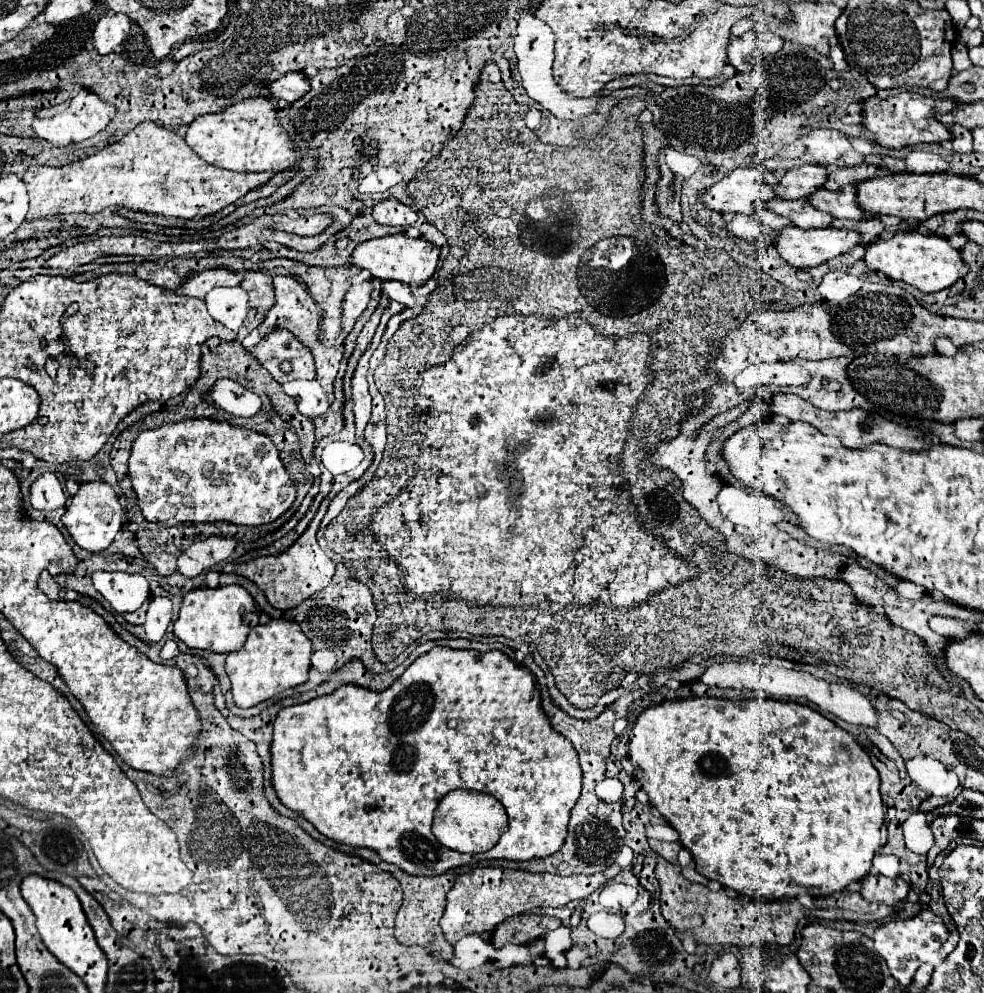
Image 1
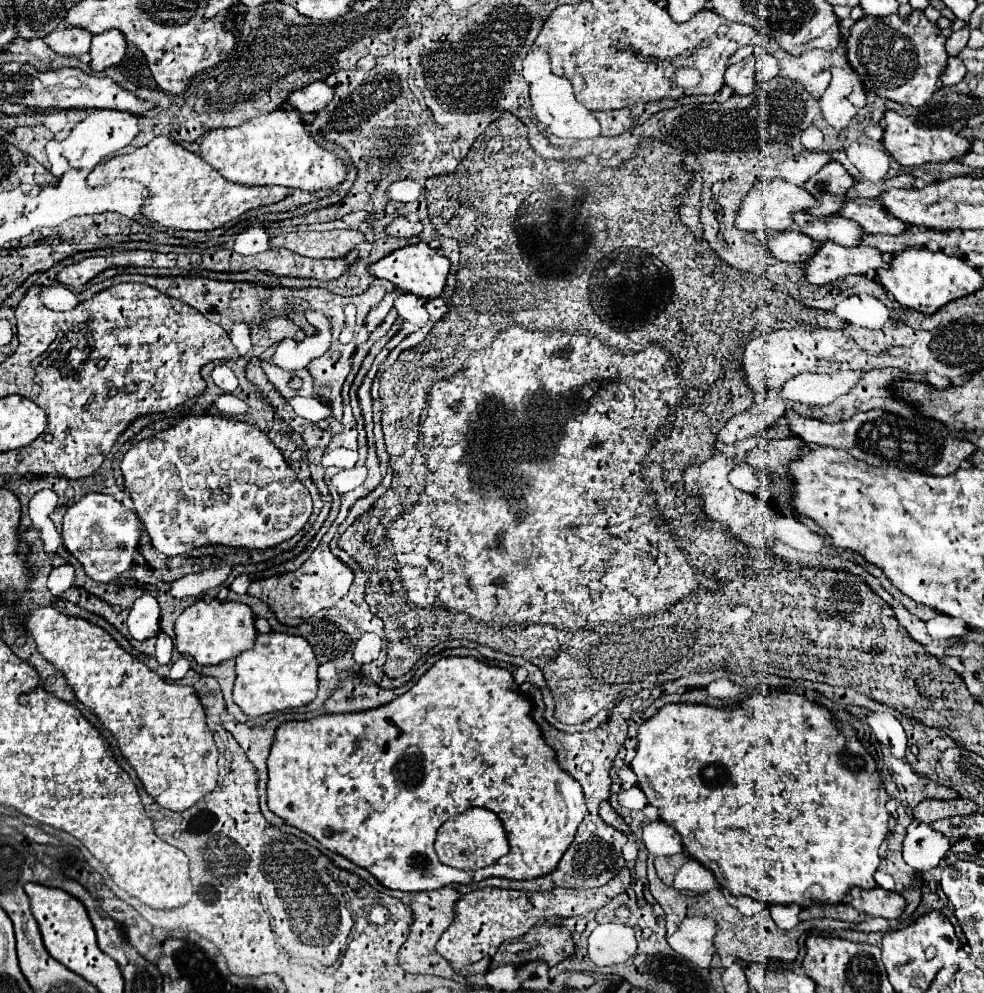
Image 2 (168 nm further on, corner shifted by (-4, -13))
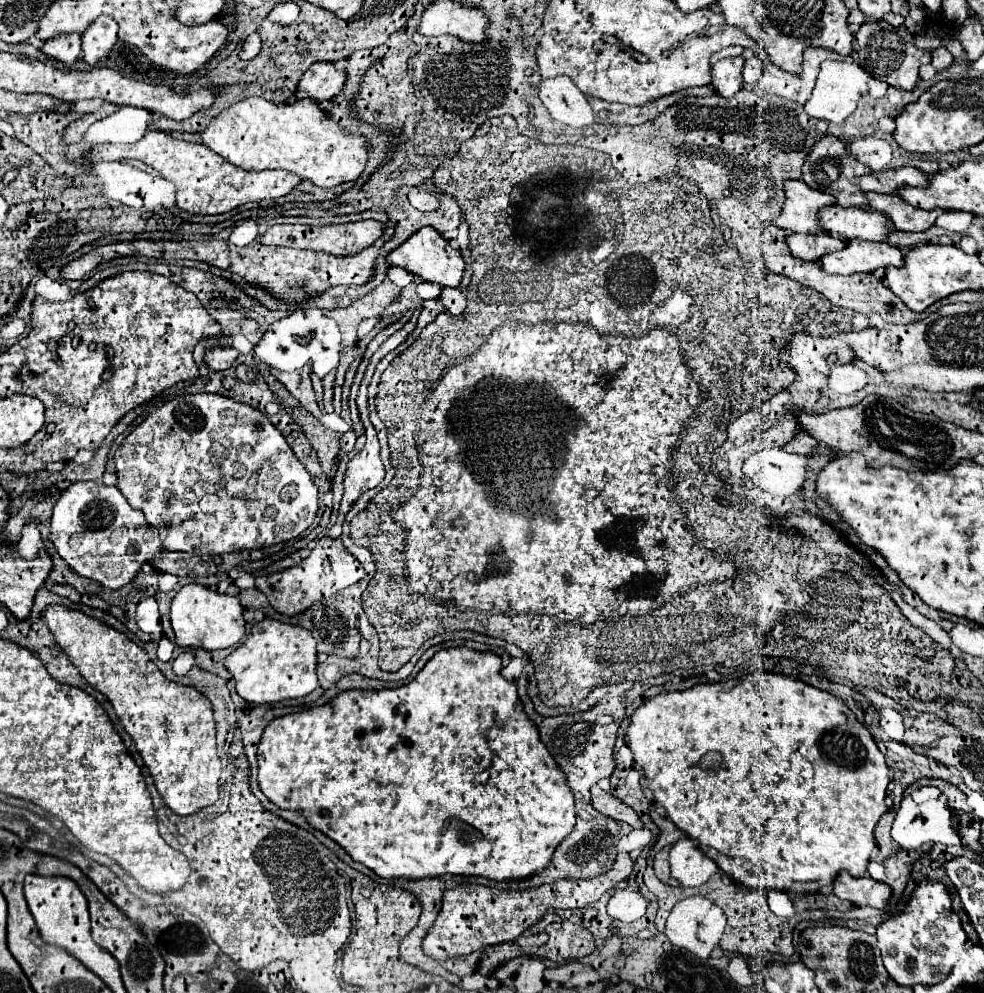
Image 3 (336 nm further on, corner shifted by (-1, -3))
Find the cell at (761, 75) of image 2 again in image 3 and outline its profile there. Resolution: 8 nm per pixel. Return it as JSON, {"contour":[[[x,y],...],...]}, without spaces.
{"contour":[[[753,56],[753,58],[745,60],[745,68],[743,68],[743,86],[745,86],[745,88],[751,88],[751,86],[759,80],[761,72],[763,72],[763,62],[761,62],[759,58]]]}

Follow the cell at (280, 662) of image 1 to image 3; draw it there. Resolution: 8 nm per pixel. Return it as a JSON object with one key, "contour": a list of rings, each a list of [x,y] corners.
{"contour":[[[263,618],[251,628],[239,648],[225,658],[225,668],[237,682],[237,694],[247,702],[271,704],[287,698],[301,698],[317,688],[315,640],[307,628]]]}

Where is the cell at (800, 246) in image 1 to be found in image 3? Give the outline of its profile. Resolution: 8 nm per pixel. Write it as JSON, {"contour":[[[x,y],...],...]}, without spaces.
{"contour":[[[849,240],[847,248],[841,252],[825,254],[821,258],[823,270],[827,274],[855,274],[855,272],[875,272],[877,268],[899,266],[903,262],[903,252],[885,242],[863,242]]]}

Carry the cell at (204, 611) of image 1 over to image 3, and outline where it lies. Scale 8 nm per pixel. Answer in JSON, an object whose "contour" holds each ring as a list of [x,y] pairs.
{"contour":[[[201,584],[183,586],[171,602],[171,626],[175,630],[175,642],[181,648],[205,648],[219,650],[241,642],[245,636],[243,606],[235,596],[217,594]]]}

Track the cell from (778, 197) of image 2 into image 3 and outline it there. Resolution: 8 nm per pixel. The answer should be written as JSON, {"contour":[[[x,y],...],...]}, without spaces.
{"contour":[[[803,180],[785,182],[785,206],[777,216],[775,224],[789,232],[799,234],[817,234],[821,232],[819,210],[833,206],[835,200],[827,192],[809,188]]]}

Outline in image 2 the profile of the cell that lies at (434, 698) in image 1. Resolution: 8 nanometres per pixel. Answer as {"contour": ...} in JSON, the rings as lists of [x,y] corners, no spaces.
{"contour":[[[442,658],[438,660],[406,694],[400,698],[380,706],[372,708],[366,712],[352,712],[352,714],[328,714],[328,716],[318,716],[306,722],[284,722],[276,730],[276,738],[268,756],[268,808],[280,816],[286,824],[296,826],[298,830],[314,836],[324,848],[348,858],[356,866],[366,868],[370,874],[376,876],[376,880],[392,890],[402,890],[402,892],[422,892],[422,890],[436,890],[448,884],[468,884],[474,878],[474,872],[464,872],[456,870],[450,866],[444,866],[436,852],[434,852],[434,838],[436,830],[452,816],[472,808],[472,806],[482,806],[492,812],[502,820],[508,842],[510,842],[510,852],[502,856],[494,866],[482,868],[482,878],[488,876],[502,876],[502,878],[512,878],[512,880],[530,880],[538,878],[544,874],[550,874],[556,864],[560,862],[562,854],[574,840],[576,828],[584,818],[586,812],[586,802],[584,802],[584,792],[580,782],[576,782],[566,770],[560,770],[560,764],[556,762],[554,750],[544,742],[540,728],[536,726],[532,718],[532,706],[526,696],[516,692],[514,678],[508,670],[498,668],[498,666],[488,666],[484,662],[478,662],[476,658]]]}

